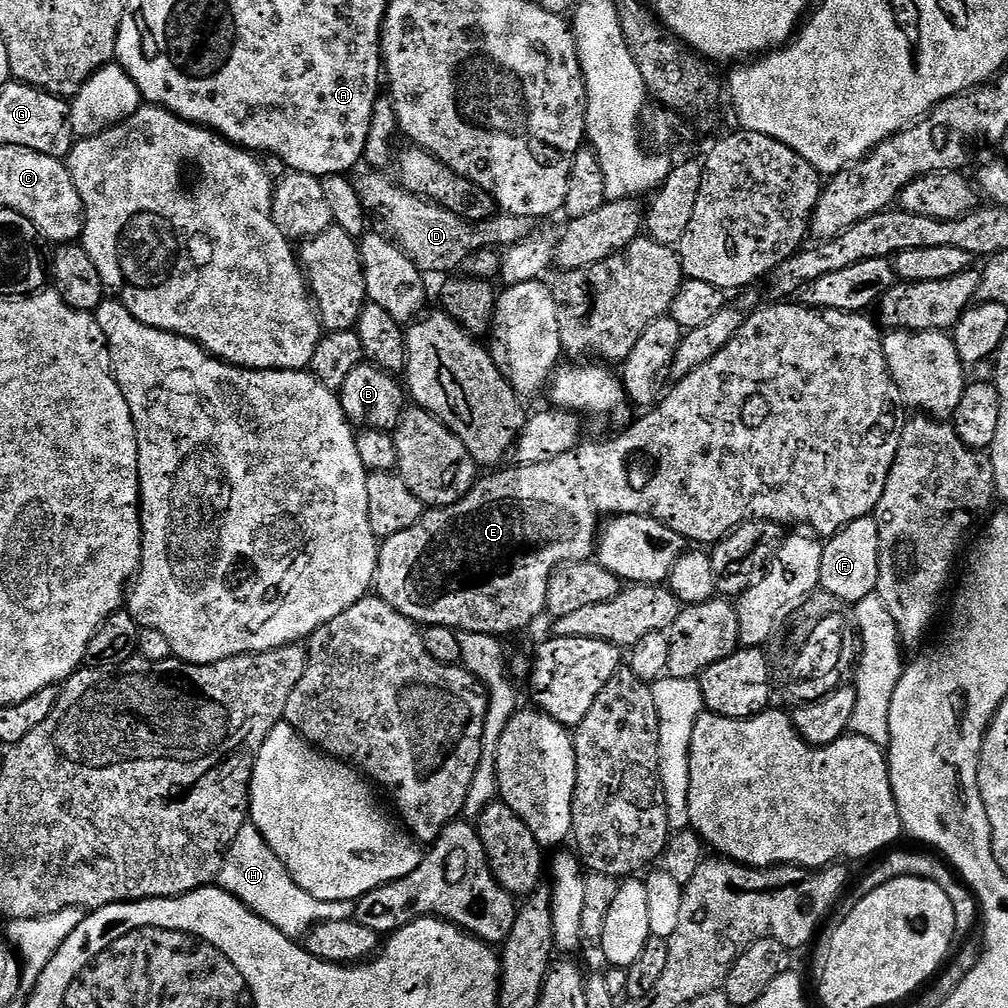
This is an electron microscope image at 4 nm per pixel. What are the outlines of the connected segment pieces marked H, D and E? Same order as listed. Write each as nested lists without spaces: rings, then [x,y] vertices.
[[[251,822],[245,824],[228,849],[218,884],[231,896],[241,900],[251,912],[258,914],[258,918],[270,922],[270,926],[293,938],[303,937],[305,932],[323,920],[350,920],[356,914],[356,905],[351,900],[319,900],[314,898],[314,894],[306,894],[306,890],[294,882],[278,854],[270,850],[260,831]]]
[[[364,170],[360,177],[355,177],[358,198],[362,200],[362,206],[369,214],[373,217],[380,216],[381,222],[392,231],[391,239],[424,274],[455,273],[466,262],[466,258],[470,258],[476,251],[482,251],[483,248],[507,250],[533,235],[533,217],[497,214],[490,220],[472,224],[430,200],[423,200],[421,196],[407,192],[393,181],[392,185],[383,176],[378,170]]]
[[[772,302],[769,305],[769,308],[760,308],[753,316],[749,315],[742,330],[738,330],[726,350],[718,350],[718,354],[714,354],[714,358],[710,358],[706,366],[698,366],[694,374],[675,381],[671,385],[673,388],[663,393],[656,407],[645,411],[641,420],[633,419],[621,431],[625,431],[621,436],[616,436],[605,444],[581,443],[575,451],[564,453],[541,465],[520,464],[515,466],[516,468],[506,469],[505,472],[496,472],[493,476],[481,475],[467,496],[462,497],[458,503],[448,508],[425,511],[424,517],[414,526],[410,526],[410,530],[402,530],[402,534],[387,537],[380,544],[380,557],[376,563],[375,595],[394,606],[398,614],[402,614],[417,626],[454,628],[457,633],[481,632],[504,638],[507,637],[507,632],[520,632],[523,628],[530,627],[540,615],[545,615],[548,583],[559,569],[565,565],[593,559],[597,551],[598,533],[602,528],[600,516],[613,518],[651,515],[658,522],[670,526],[670,530],[684,537],[685,541],[692,543],[693,540],[696,543],[693,545],[715,546],[731,536],[741,524],[809,524],[817,537],[827,538],[850,526],[850,522],[873,515],[882,498],[882,490],[886,490],[886,478],[890,478],[890,470],[898,454],[900,435],[906,423],[905,402],[887,368],[886,356],[883,354],[881,329],[875,319],[867,320],[867,315],[864,314],[806,308],[799,302]]]

